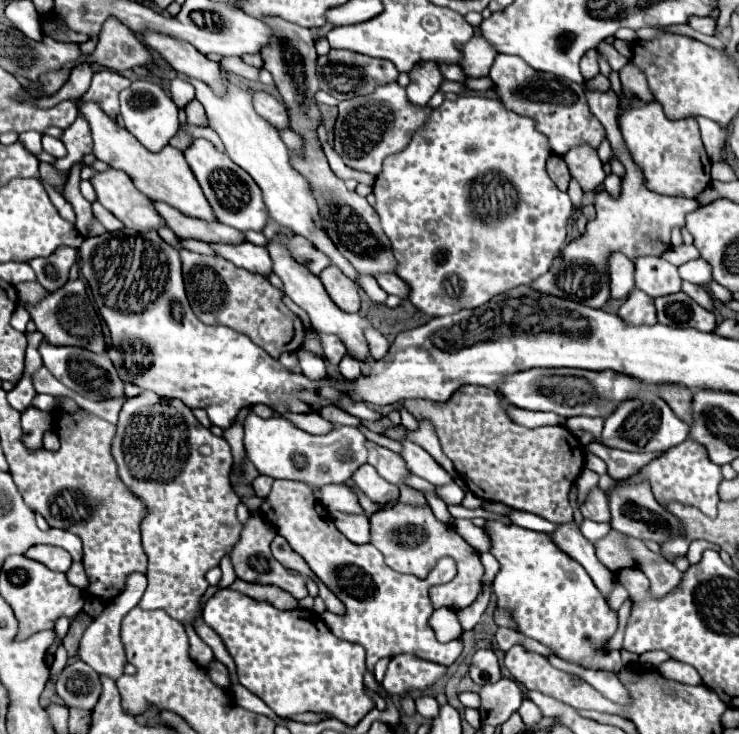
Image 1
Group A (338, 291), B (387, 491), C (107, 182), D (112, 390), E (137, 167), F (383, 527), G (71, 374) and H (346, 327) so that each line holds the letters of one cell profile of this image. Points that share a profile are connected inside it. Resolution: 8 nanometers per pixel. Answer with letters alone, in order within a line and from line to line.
A
B
C
D G
E
F
H

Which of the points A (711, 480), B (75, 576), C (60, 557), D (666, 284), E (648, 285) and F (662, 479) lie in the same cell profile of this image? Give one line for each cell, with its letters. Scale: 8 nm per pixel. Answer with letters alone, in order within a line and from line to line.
A F
B
C
D E

